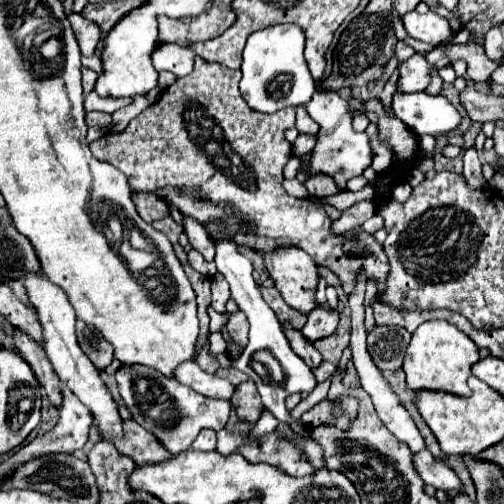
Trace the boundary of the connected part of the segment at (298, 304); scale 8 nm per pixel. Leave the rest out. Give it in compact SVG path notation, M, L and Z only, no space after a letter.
M282 247L280 251L266 253L264 263L274 287L290 307L304 315L318 307L316 289L320 275L318 265L310 255L298 247Z

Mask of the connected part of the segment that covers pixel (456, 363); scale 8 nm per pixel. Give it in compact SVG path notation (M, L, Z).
M426 321L412 335L402 369L406 373L408 387L412 391L426 389L426 391L444 391L466 397L472 393L466 381L476 361L478 361L478 347L456 325L448 321Z

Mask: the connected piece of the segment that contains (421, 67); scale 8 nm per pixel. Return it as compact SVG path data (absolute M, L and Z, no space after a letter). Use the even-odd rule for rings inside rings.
M414 53L410 59L406 59L400 65L400 73L396 81L398 91L404 91L404 93L424 91L428 83L430 83L430 65L422 55Z

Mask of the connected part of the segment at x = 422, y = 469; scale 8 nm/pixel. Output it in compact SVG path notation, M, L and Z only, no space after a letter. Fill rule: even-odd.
M428 449L414 453L414 469L418 469L422 481L436 489L454 489L462 491L462 483L456 473L446 467L442 461L436 461Z

